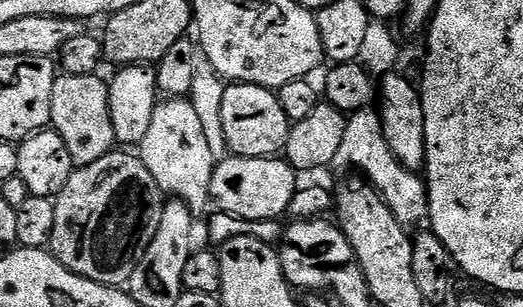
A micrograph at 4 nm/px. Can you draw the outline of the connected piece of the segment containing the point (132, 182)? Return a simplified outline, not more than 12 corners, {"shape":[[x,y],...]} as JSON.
{"shape":[[132,151],[73,168],[50,252],[124,287],[166,194]]}

